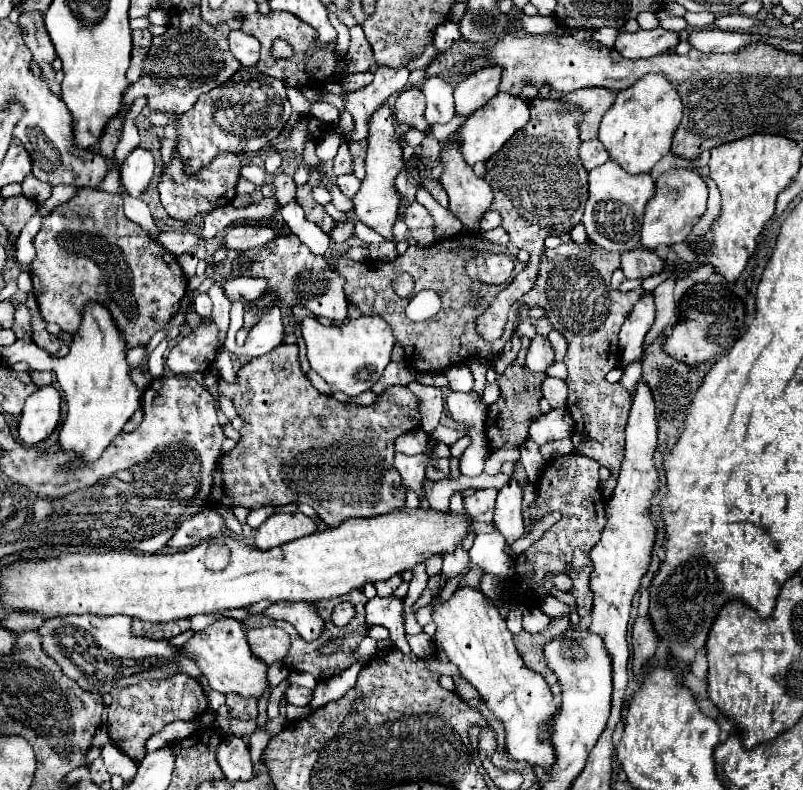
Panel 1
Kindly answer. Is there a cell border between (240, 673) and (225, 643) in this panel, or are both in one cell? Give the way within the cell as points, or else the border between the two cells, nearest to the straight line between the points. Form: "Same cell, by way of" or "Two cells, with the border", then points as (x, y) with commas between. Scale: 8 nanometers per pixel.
Same cell, by way of (226, 659)

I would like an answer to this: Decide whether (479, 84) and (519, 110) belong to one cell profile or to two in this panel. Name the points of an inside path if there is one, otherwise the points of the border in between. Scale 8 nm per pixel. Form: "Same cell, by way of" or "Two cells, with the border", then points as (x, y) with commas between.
Two cells, with the border (469, 116), (485, 106), (487, 102), (490, 102), (491, 98), (500, 91)

